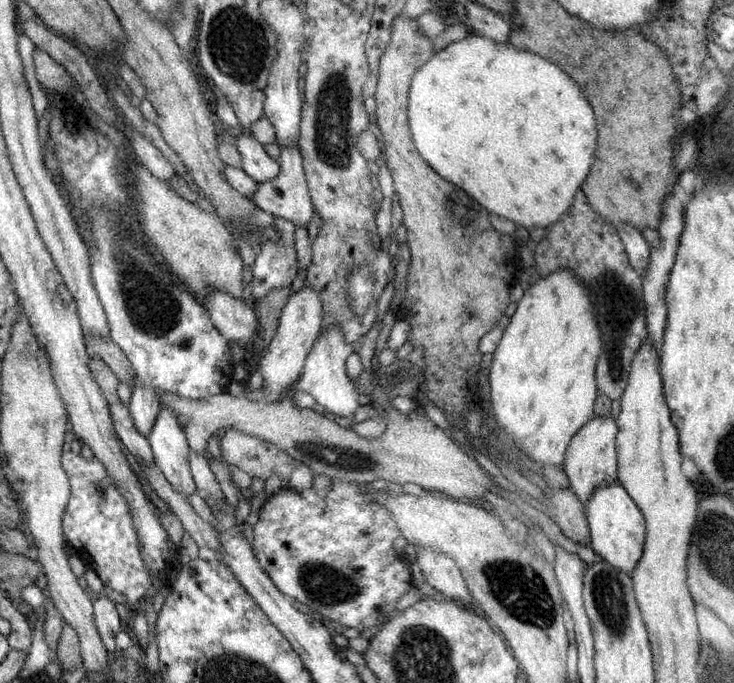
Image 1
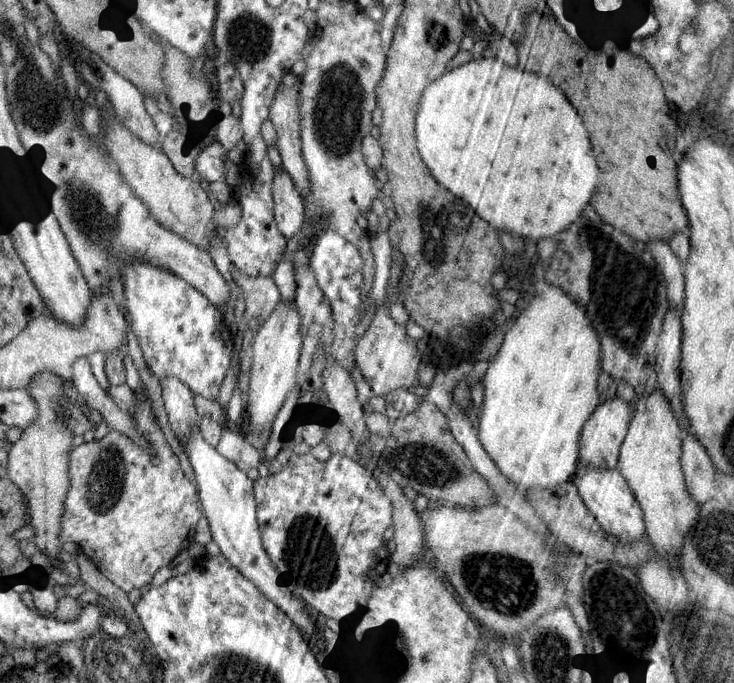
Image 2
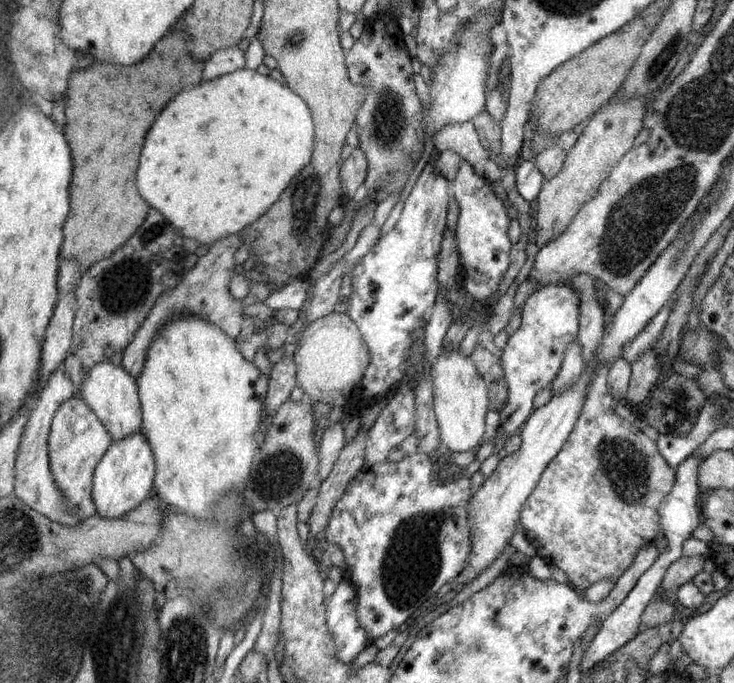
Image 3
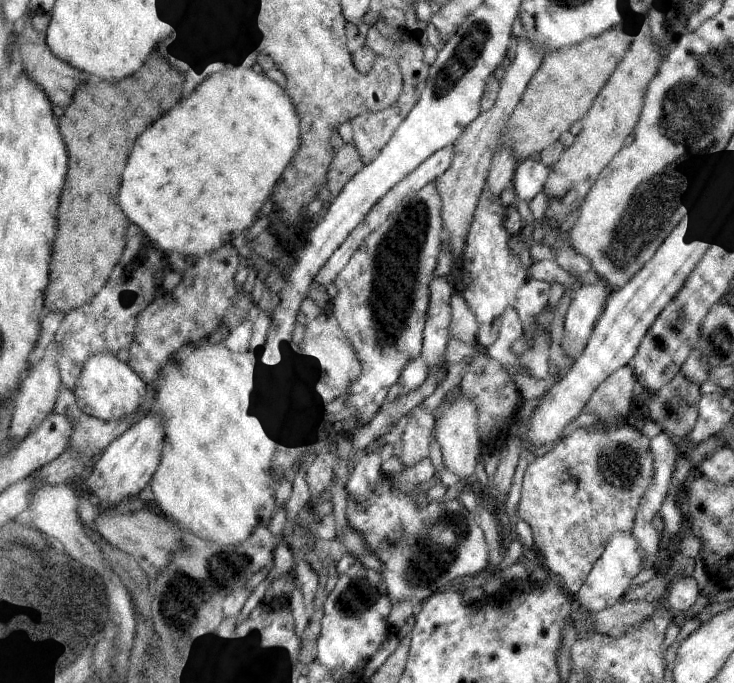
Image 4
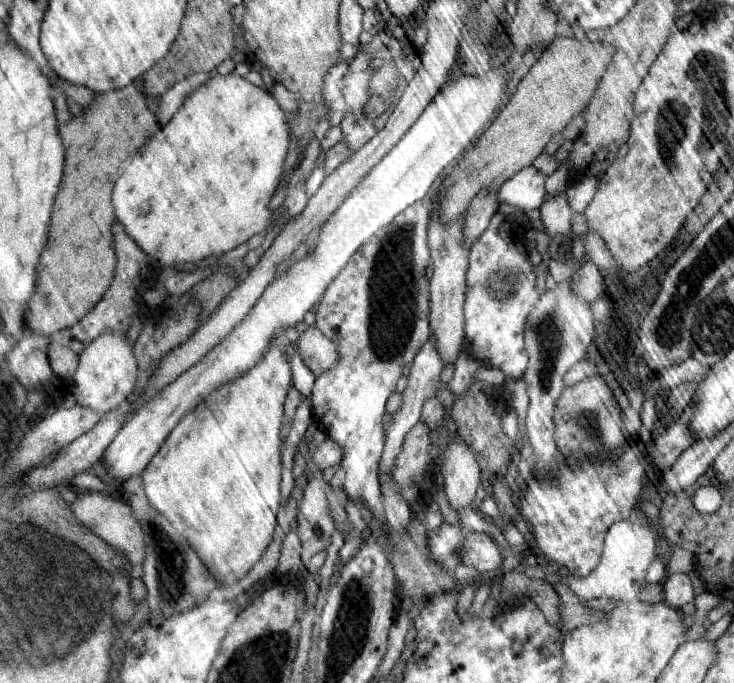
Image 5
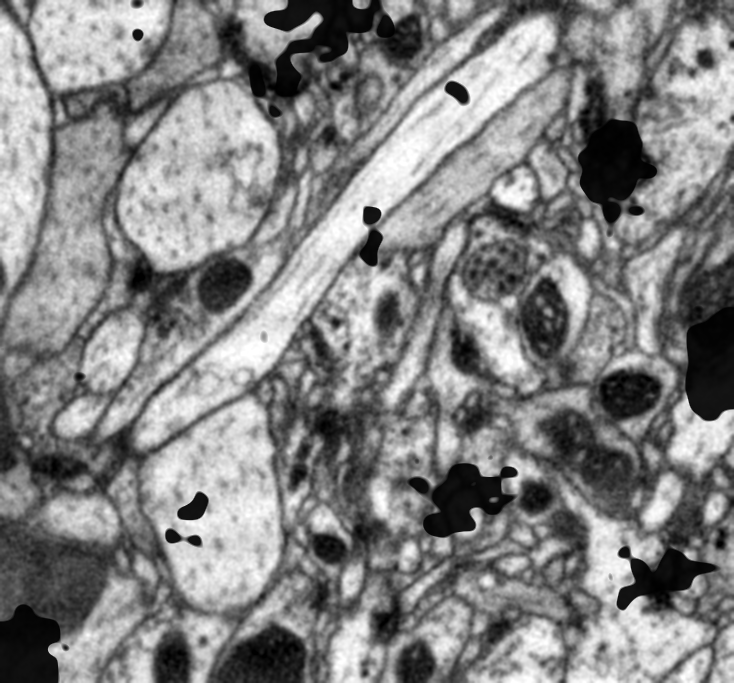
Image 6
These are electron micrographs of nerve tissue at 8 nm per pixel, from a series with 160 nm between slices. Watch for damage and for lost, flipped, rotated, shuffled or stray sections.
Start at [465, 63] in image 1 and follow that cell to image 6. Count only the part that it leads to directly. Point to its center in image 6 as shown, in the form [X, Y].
[208, 176]

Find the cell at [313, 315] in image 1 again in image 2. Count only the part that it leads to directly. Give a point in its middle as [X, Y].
[275, 364]

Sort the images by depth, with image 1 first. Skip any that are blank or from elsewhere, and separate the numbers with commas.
1, 2, 3, 4, 5, 6

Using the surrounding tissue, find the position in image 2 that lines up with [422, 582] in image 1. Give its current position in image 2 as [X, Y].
[398, 572]

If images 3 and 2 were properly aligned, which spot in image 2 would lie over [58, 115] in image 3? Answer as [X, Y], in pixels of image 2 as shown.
[673, 122]

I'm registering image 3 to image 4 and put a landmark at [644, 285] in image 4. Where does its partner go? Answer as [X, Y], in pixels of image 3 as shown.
[640, 284]

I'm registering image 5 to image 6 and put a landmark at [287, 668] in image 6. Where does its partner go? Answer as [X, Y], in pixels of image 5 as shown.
[283, 659]

